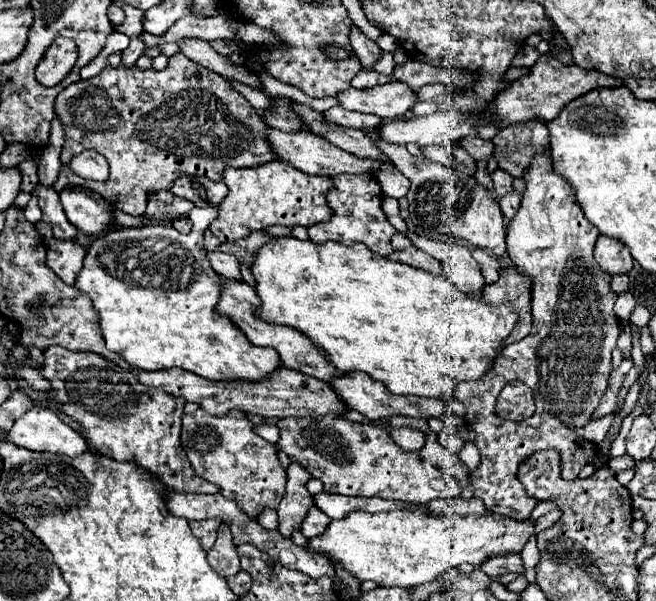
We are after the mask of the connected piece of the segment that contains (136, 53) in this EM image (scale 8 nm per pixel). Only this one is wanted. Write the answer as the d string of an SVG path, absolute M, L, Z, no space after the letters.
M131 37L129 47L121 53L121 63L123 63L123 65L129 65L129 67L133 67L133 65L135 65L135 61L143 55L143 51L145 51L145 45L141 43L141 39L139 39L139 37Z

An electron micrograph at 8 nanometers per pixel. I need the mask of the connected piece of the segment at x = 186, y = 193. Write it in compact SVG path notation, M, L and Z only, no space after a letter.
M177 177L171 193L189 199L195 207L219 205L227 195L227 185L223 181L211 181L207 177Z

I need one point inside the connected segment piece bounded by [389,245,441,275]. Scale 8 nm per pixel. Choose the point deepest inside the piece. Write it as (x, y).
(412, 256)

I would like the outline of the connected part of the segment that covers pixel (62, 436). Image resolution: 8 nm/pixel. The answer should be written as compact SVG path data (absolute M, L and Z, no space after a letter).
M31 407L25 411L13 423L9 441L31 451L49 451L69 457L77 457L89 449L75 429L65 425L55 411L45 407Z

